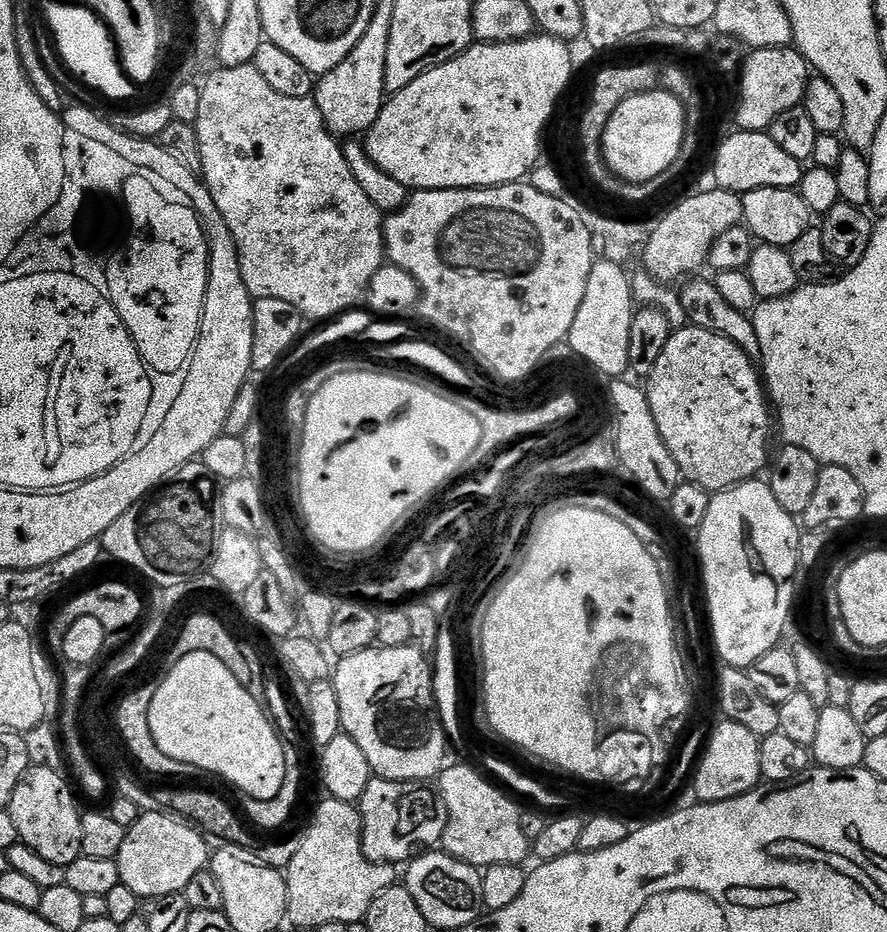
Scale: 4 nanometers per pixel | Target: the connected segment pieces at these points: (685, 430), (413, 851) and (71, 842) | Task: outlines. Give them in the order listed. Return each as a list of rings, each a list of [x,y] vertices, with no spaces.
[[[691,326],[675,329],[654,370],[646,377],[646,391],[654,422],[658,422],[658,434],[662,434],[662,442],[666,442],[687,483],[697,484],[709,494],[715,494],[759,477],[765,471],[770,458],[770,401],[757,365],[745,352],[738,350],[730,338]]]
[[[374,778],[366,786],[366,794],[358,802],[360,821],[364,833],[360,841],[364,856],[373,864],[386,864],[396,860],[411,861],[413,858],[435,849],[444,839],[444,805],[435,787],[414,780],[382,780]]]
[[[29,767],[28,773],[18,782],[8,803],[14,830],[20,835],[19,843],[30,846],[34,854],[54,862],[54,866],[68,868],[82,854],[82,808],[76,805],[76,796],[64,781],[65,773],[54,769]]]

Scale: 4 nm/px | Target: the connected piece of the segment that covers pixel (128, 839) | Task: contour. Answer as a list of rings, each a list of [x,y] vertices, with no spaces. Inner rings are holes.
[[[167,811],[145,812],[126,829],[122,850],[115,861],[121,884],[130,886],[145,901],[155,902],[161,896],[183,893],[190,878],[209,867],[210,851],[205,837],[193,825]]]

